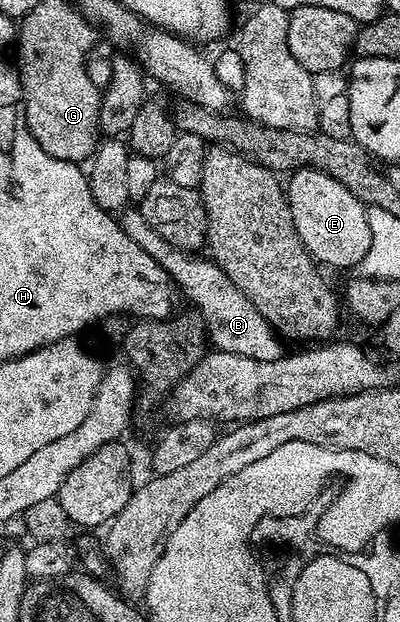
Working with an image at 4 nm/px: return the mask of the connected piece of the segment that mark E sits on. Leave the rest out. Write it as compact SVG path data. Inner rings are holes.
M314 168L297 169L288 180L285 197L292 225L304 249L317 264L350 269L360 264L367 254L371 254L375 234L370 231L367 206L364 202L358 200L342 183Z

